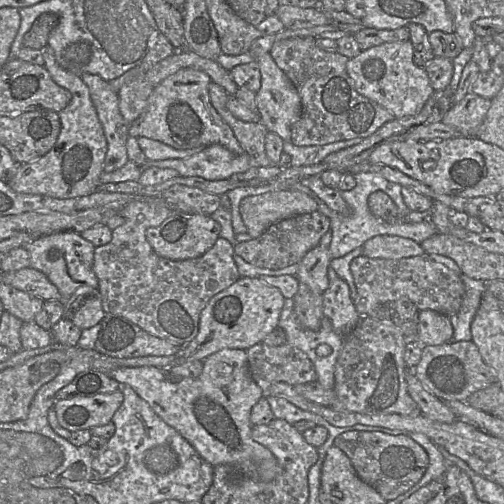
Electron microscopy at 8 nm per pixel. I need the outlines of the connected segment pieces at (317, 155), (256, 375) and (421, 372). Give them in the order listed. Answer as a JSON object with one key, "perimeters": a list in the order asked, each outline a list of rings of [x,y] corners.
{"perimeters":[[[[353,138],[325,145],[297,146],[284,141],[283,152],[291,156],[292,167],[308,166],[323,162],[331,153],[360,144],[363,138]]],[[[260,342],[248,348],[246,354],[250,375],[263,392],[278,382],[295,386],[317,381],[308,356],[288,343],[268,346]]],[[[472,340],[424,346],[421,360],[413,371],[422,385],[442,401],[466,402],[474,392],[497,383],[495,372],[484,362]]]]}

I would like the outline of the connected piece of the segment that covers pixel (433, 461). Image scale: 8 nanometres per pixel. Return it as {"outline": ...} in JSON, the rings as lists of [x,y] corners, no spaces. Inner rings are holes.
{"outline":[[[410,432],[409,437],[426,450],[429,456],[429,465],[423,477],[412,488],[394,499],[394,502],[396,503],[401,500],[404,501],[423,486],[439,478],[445,472],[448,466],[439,447],[426,435],[418,432]]]}

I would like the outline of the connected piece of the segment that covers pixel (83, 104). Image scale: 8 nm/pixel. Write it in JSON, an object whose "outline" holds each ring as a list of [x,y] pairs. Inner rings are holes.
{"outline":[[[46,47],[43,51],[45,68],[52,79],[59,86],[69,90],[72,94],[70,103],[60,111],[61,131],[53,148],[44,156],[22,164],[17,174],[8,182],[12,190],[23,194],[45,195],[52,198],[68,199],[87,196],[95,192],[101,184],[100,175],[103,173],[103,164],[107,152],[107,140],[102,124],[98,118],[96,108],[91,100],[90,92],[82,77],[61,67],[52,51]]]}

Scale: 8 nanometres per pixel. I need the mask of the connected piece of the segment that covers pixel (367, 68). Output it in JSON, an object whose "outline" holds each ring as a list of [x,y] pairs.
{"outline":[[[410,40],[386,42],[363,50],[348,60],[346,70],[359,94],[389,110],[395,118],[418,114],[435,91],[425,69],[414,63]]]}

